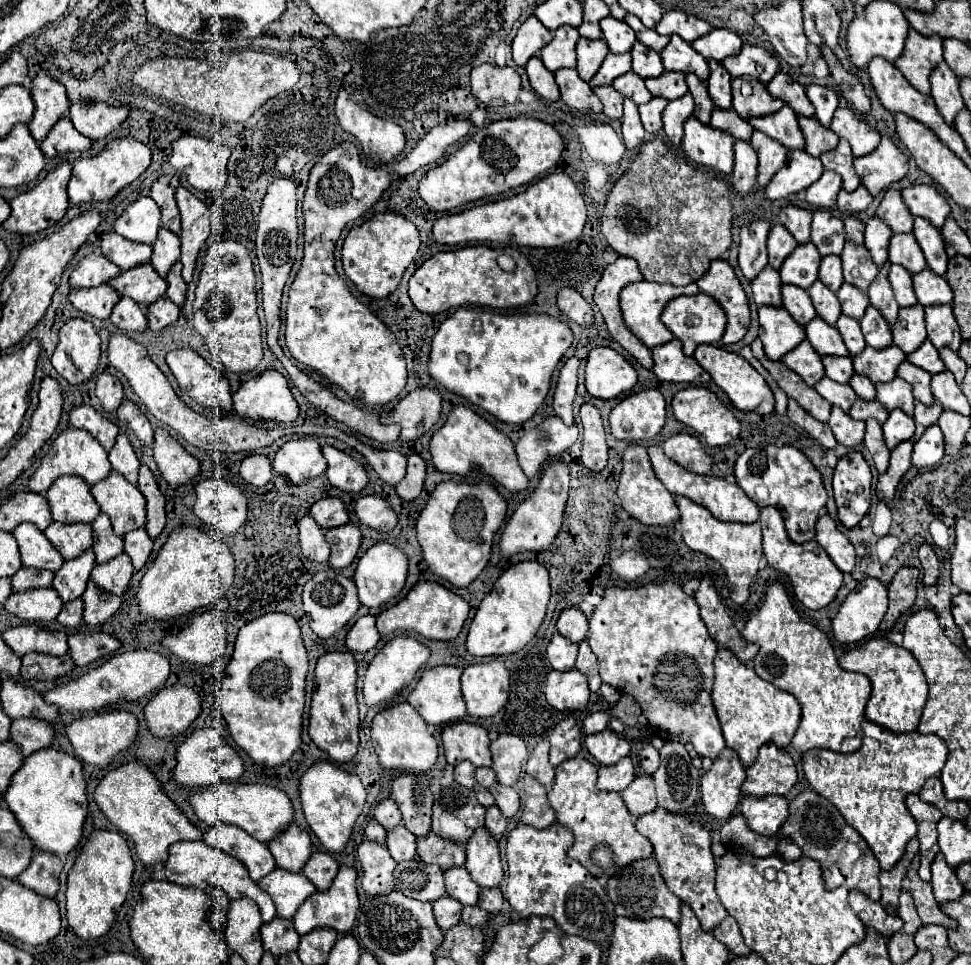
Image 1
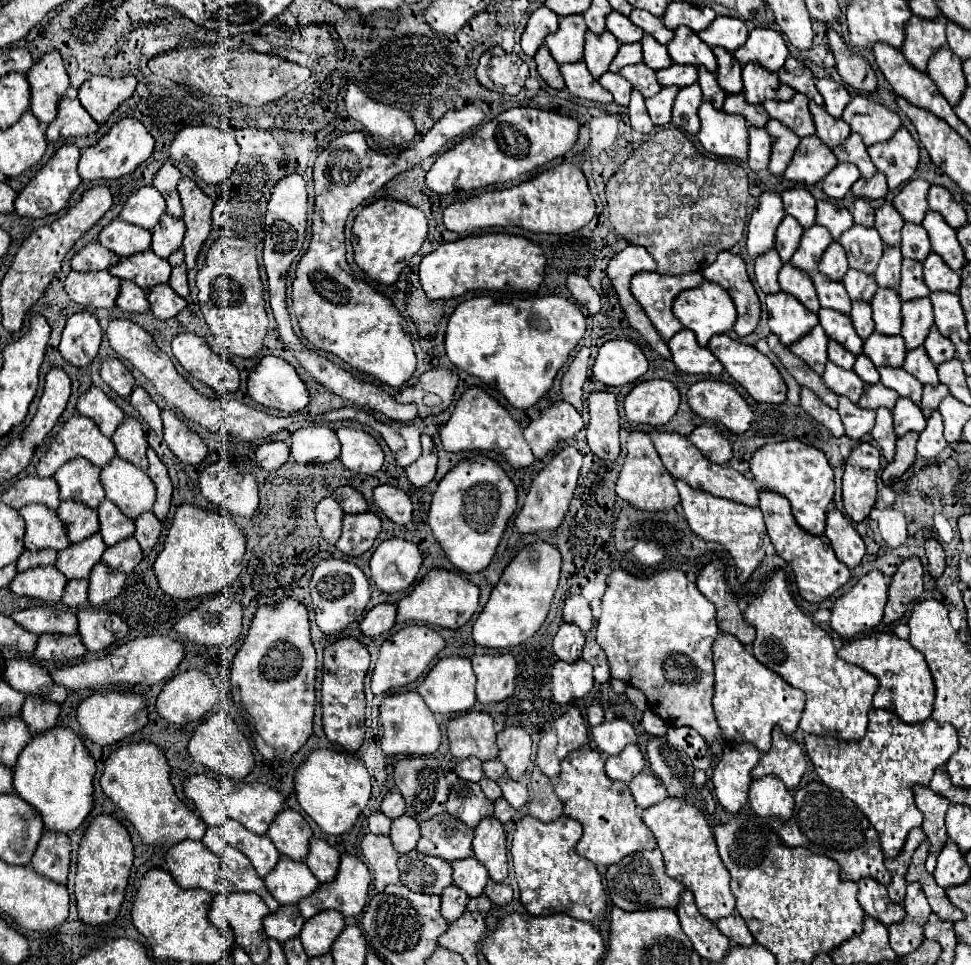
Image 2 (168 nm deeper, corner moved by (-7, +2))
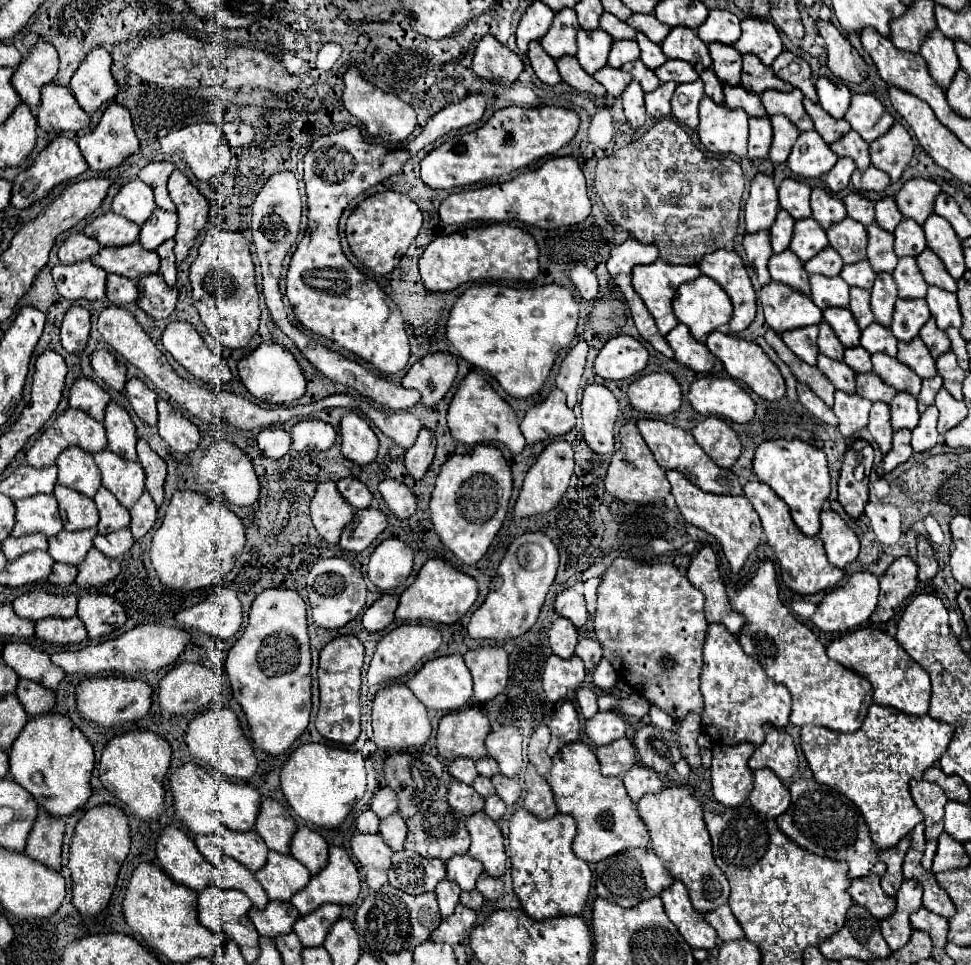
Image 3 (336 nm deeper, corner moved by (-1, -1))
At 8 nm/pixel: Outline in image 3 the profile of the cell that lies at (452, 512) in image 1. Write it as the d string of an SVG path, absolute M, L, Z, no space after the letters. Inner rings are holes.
M476 445L472 453L452 455L436 479L436 487L430 499L432 523L442 543L462 561L476 563L490 547L508 511L512 495L512 473L502 457L502 451L494 445Z

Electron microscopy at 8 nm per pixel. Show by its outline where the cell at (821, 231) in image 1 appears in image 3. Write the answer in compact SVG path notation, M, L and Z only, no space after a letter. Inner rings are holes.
M822 187L812 189L810 201L812 201L812 215L824 229L846 217L844 203L840 199L836 199L832 193L824 191Z

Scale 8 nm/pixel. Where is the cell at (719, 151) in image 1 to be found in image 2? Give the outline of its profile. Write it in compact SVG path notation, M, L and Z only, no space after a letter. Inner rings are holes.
M702 102L698 110L702 128L698 132L700 144L706 152L744 162L748 156L748 126L738 114L726 114L712 104Z

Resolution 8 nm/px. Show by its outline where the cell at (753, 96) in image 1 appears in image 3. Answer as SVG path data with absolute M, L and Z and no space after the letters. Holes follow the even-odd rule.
M744 55L744 69L742 69L742 87L752 93L762 93L768 89L776 91L792 91L794 87L774 75L770 67L766 67L756 55Z

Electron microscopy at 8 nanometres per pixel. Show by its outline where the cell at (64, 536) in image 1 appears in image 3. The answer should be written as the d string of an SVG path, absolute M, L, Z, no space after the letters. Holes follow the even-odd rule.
M56 483L54 487L54 495L60 505L64 529L80 531L98 525L98 509L92 497L86 497L74 489L66 489L60 483Z

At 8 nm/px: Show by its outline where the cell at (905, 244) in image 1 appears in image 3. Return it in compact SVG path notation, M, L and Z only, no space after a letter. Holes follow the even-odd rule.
M902 219L894 229L894 251L898 257L920 255L926 249L924 229L914 219Z

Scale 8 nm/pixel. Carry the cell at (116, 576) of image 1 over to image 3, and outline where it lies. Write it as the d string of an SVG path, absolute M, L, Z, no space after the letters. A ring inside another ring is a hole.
M124 527L122 531L114 531L110 535L96 535L94 537L94 547L98 547L110 559L122 557L132 547L132 543L134 543L134 539L130 533L130 527Z

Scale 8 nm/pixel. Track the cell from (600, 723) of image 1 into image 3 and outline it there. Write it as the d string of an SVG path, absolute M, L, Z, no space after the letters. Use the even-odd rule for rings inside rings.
M580 687L576 691L576 701L578 701L578 707L580 707L580 713L590 719L596 711L598 711L598 705L596 705L596 693L588 687Z

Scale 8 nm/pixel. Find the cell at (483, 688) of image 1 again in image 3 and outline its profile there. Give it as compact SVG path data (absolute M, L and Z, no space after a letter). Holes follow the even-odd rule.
M484 645L464 655L466 667L474 677L474 699L484 703L506 689L508 653L500 645Z

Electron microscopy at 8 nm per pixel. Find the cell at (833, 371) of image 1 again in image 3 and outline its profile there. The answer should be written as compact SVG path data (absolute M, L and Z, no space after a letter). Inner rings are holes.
M822 321L818 327L820 327L820 335L818 335L818 349L820 349L820 353L828 355L830 359L842 359L844 357L842 355L844 347L842 347L840 339L836 337L836 333L832 331L832 327L826 321Z

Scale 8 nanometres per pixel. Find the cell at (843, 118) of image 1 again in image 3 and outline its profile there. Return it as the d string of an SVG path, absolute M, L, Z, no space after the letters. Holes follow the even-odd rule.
M860 93L852 97L850 109L844 115L844 119L850 123L854 131L862 135L866 143L872 143L874 139L884 135L894 123L892 115L886 113L884 105L876 97L860 95Z

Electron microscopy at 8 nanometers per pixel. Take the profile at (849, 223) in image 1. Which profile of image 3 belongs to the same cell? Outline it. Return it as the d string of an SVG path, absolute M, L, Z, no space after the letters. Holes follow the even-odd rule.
M850 193L850 195L846 195L844 205L848 209L848 215L852 219L860 221L862 225L874 223L874 203L870 199L866 199L862 193Z

